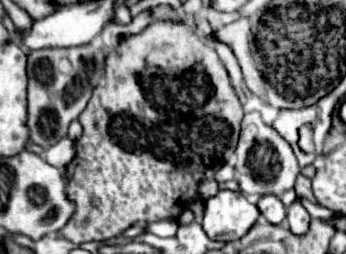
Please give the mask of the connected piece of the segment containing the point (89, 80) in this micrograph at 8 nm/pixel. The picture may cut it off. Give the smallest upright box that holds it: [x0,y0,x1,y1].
[27,44,105,148]

